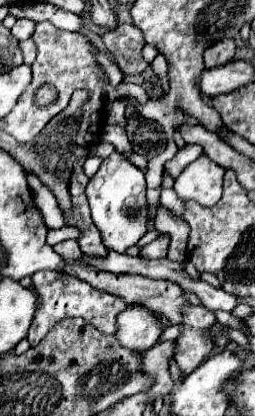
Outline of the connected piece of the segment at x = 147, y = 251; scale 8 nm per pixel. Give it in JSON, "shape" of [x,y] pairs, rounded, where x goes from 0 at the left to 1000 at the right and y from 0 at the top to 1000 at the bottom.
{"shape":[[[655,567],[608,572],[592,587],[576,587],[576,591],[561,591],[561,596],[553,596],[545,620],[561,620],[561,625],[639,620],[639,615],[655,615],[655,591],[663,591],[663,572],[655,572]]]}

